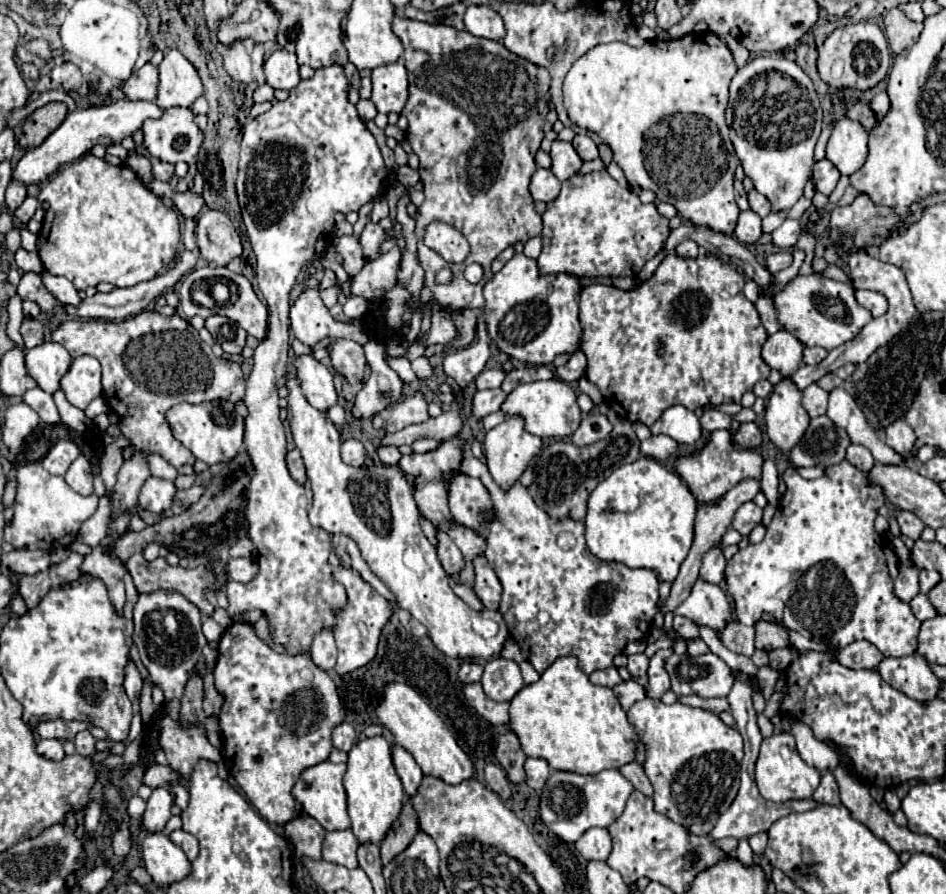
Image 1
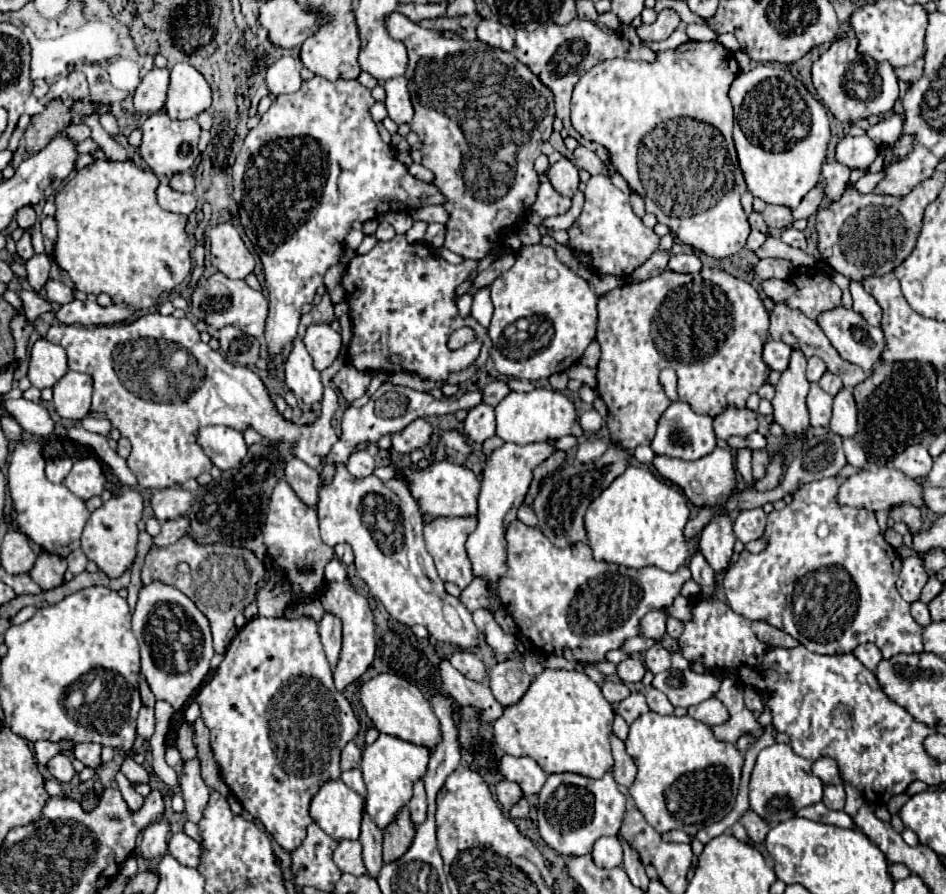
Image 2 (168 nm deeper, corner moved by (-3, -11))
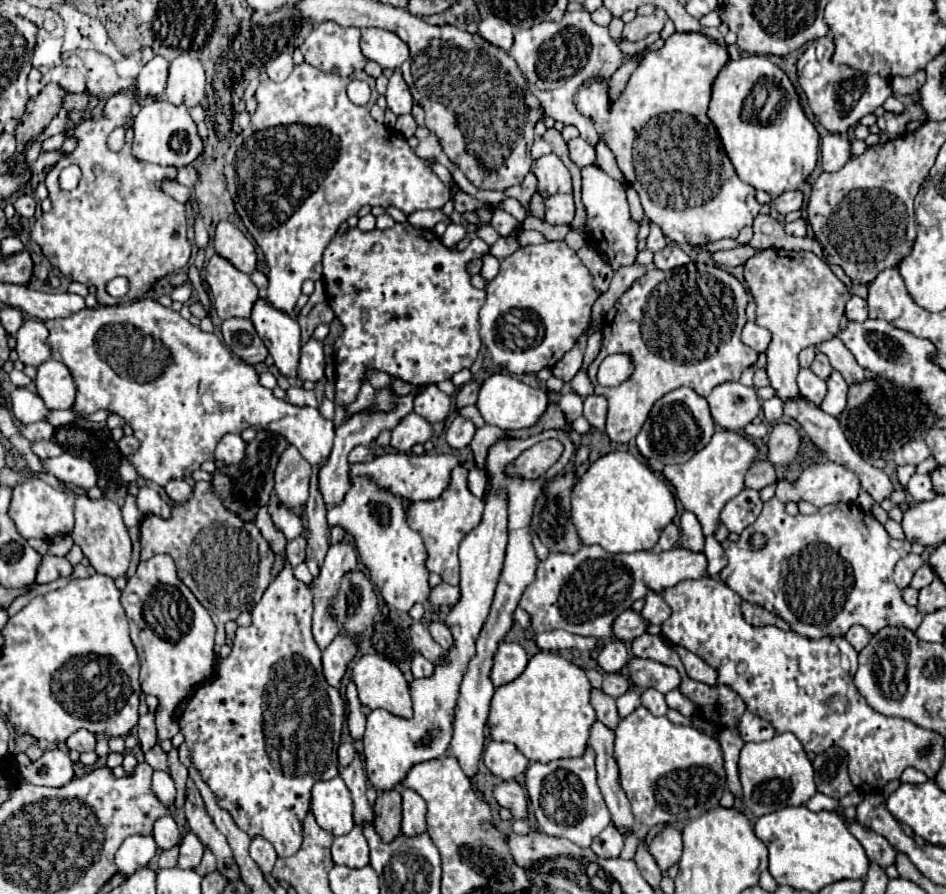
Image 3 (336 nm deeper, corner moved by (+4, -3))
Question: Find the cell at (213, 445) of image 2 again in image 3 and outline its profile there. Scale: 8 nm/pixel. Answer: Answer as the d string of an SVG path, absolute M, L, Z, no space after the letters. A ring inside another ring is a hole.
M227 434L215 448L215 460L225 464L239 464L245 458L245 442L239 434Z

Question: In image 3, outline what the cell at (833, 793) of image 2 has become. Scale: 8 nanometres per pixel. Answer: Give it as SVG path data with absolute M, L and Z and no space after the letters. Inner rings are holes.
M831 746L825 752L817 754L813 760L813 768L815 786L821 794L841 800L845 794L855 790L847 772L847 752L843 748Z

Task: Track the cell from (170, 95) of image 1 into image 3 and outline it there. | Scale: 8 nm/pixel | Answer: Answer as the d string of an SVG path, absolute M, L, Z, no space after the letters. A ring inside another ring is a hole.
M179 56L169 66L165 100L171 104L197 106L205 100L205 72L199 60Z

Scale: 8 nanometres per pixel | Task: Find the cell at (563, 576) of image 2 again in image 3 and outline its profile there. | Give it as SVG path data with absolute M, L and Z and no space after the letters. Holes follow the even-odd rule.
M581 546L575 554L549 554L545 562L539 562L537 566L537 578L533 584L527 586L519 608L527 610L531 616L531 628L533 632L547 632L547 630L567 630L579 636L593 636L593 638L609 638L613 634L611 626L617 614L631 608L631 604L639 598L645 598L647 590L665 590L669 586L675 586L681 580L689 578L701 578L707 574L707 556L705 552L691 552L683 546L671 548L661 554L653 552L633 552L633 554L607 554L601 546Z

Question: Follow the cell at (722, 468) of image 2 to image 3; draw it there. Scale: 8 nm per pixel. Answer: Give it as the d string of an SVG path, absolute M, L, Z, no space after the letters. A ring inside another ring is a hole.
M717 430L711 442L701 452L697 452L689 462L665 466L663 476L675 486L677 498L681 500L685 510L691 510L693 514L697 514L705 536L715 534L723 504L729 498L735 498L745 488L743 484L745 474L757 460L757 454L759 454L759 448L747 436L731 430Z

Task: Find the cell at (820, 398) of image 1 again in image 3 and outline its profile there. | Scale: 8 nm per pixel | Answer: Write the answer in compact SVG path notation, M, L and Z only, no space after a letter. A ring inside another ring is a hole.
M801 368L801 370L799 370L797 384L799 384L799 392L801 392L805 398L809 398L811 402L821 404L821 400L825 398L825 392L827 392L825 380L821 380L819 376L815 376L809 368Z

